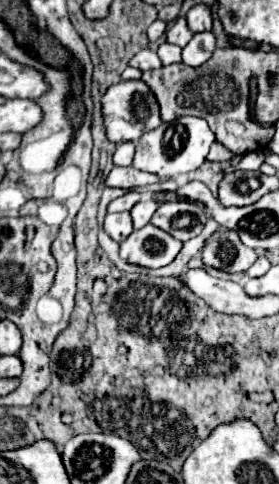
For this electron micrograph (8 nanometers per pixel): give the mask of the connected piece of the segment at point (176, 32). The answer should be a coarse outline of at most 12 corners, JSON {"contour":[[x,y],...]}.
{"contour":[[186,18],[166,30],[166,42],[186,46],[192,38]]}

